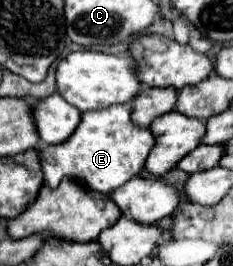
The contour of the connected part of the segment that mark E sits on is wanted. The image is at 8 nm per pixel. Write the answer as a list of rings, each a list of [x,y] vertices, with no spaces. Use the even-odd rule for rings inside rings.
[[[115,104],[99,112],[83,112],[79,126],[63,144],[37,148],[43,182],[49,188],[57,188],[63,178],[71,178],[95,192],[109,194],[143,170],[153,144],[155,138],[149,128],[131,124],[131,104]]]

